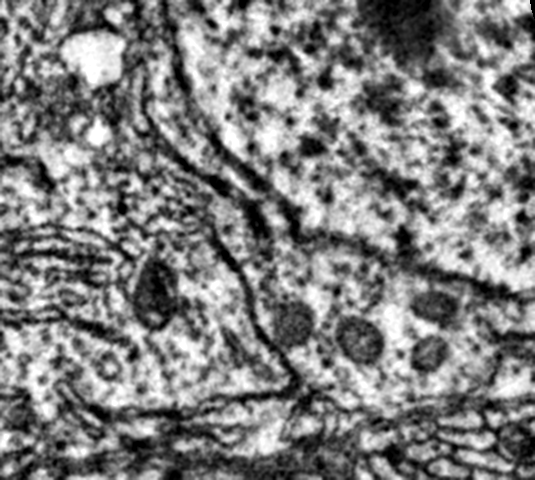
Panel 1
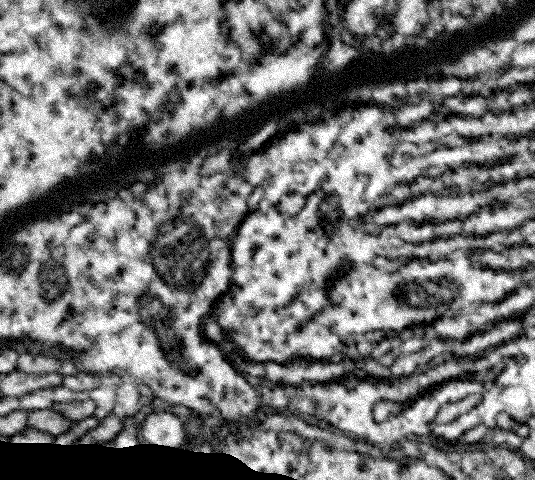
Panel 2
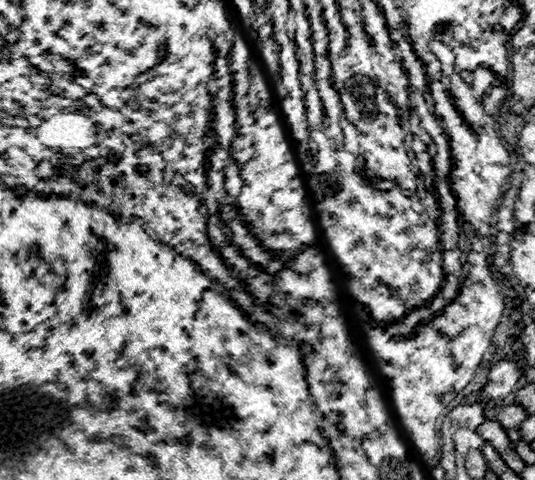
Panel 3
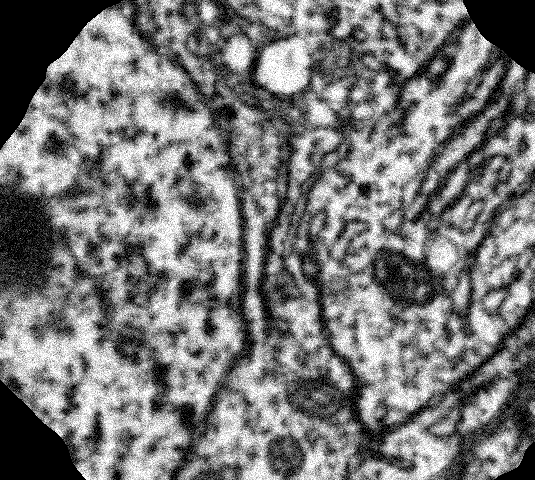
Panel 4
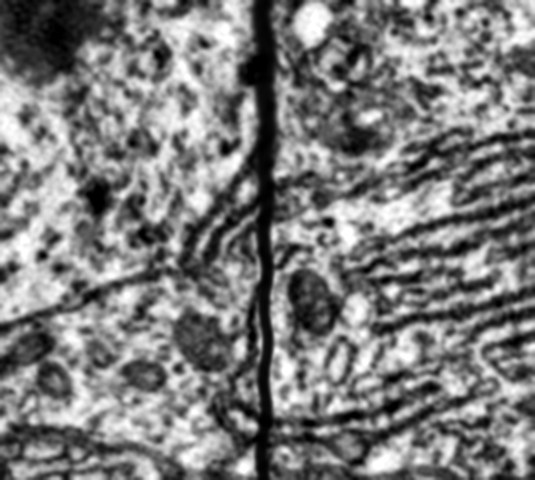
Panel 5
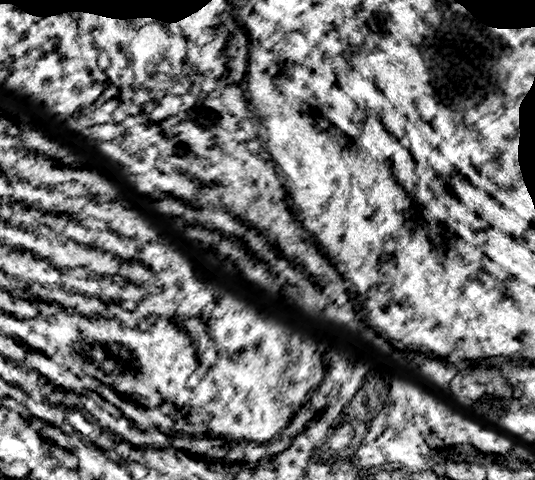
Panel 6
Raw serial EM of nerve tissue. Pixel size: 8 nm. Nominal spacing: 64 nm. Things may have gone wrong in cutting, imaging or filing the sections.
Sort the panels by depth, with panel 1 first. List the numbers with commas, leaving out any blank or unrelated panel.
1, 4, 5, 3, 2, 6

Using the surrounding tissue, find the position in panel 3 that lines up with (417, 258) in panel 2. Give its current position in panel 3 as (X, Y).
(337, 111)

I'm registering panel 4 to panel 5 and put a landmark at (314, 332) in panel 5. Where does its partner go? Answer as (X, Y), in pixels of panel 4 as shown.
(418, 299)

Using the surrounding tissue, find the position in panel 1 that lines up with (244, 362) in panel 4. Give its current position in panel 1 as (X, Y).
(322, 244)

